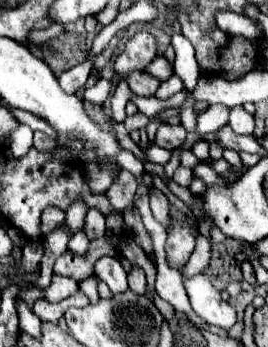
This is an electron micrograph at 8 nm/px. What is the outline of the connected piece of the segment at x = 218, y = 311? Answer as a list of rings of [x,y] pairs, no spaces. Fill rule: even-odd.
[[[183,266],[179,270],[187,296],[191,300],[191,308],[197,312],[197,316],[223,330],[231,328],[235,324],[235,310],[221,298],[219,290],[215,290],[215,286],[211,284],[211,278],[205,272],[185,276]]]

